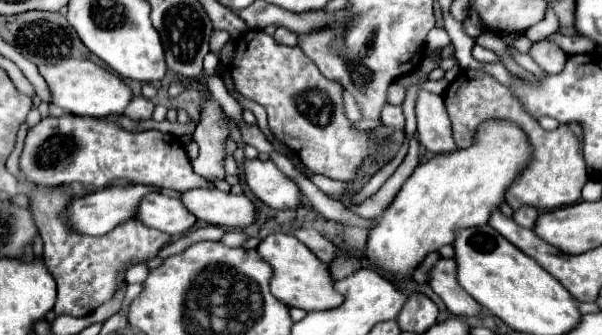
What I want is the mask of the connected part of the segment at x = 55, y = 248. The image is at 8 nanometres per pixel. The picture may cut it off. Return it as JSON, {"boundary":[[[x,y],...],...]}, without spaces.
{"boundary":[[[36,185],[36,191],[30,195],[30,211],[34,215],[38,233],[44,241],[44,263],[52,277],[58,283],[58,299],[54,305],[56,315],[72,315],[72,317],[86,317],[96,307],[112,299],[114,291],[118,289],[120,279],[124,277],[122,267],[126,261],[148,263],[158,251],[170,243],[170,235],[164,235],[144,223],[130,219],[118,225],[112,233],[102,237],[88,237],[80,231],[74,231],[66,223],[66,205],[72,199],[66,187],[42,187]]]}

